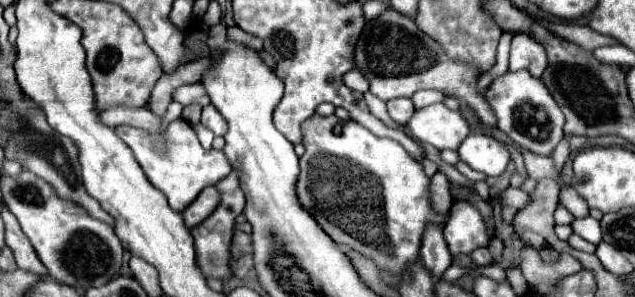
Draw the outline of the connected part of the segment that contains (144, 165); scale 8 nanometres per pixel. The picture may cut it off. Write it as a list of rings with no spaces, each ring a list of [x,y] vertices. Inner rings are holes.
[[[177,119],[167,127],[167,133],[163,135],[163,139],[159,139],[165,145],[165,153],[157,153],[153,149],[153,137],[143,131],[143,129],[135,129],[129,125],[119,125],[115,127],[115,133],[133,149],[137,163],[141,165],[141,169],[145,171],[147,179],[153,183],[153,187],[157,187],[159,191],[163,191],[169,199],[169,207],[173,211],[183,211],[189,203],[195,201],[195,197],[207,187],[207,185],[215,185],[219,179],[227,177],[231,173],[231,165],[227,163],[227,157],[223,155],[223,151],[211,149],[205,151],[193,131],[193,127],[183,121]]]

